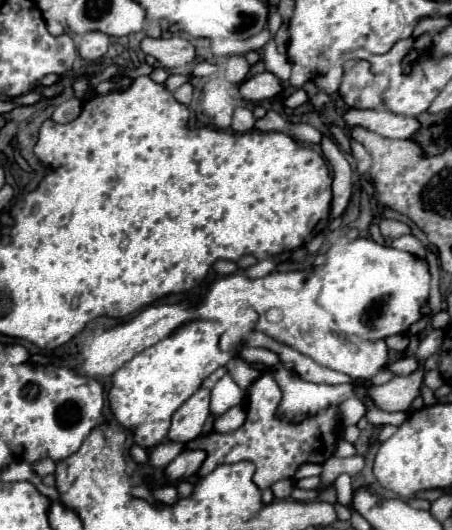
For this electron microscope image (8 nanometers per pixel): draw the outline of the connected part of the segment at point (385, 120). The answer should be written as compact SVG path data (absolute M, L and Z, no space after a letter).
M382 107L368 109L368 111L348 109L344 113L344 121L350 129L360 125L382 137L400 139L400 141L406 141L420 131L420 121L416 117L402 117L402 115L390 113L388 109L382 109Z

